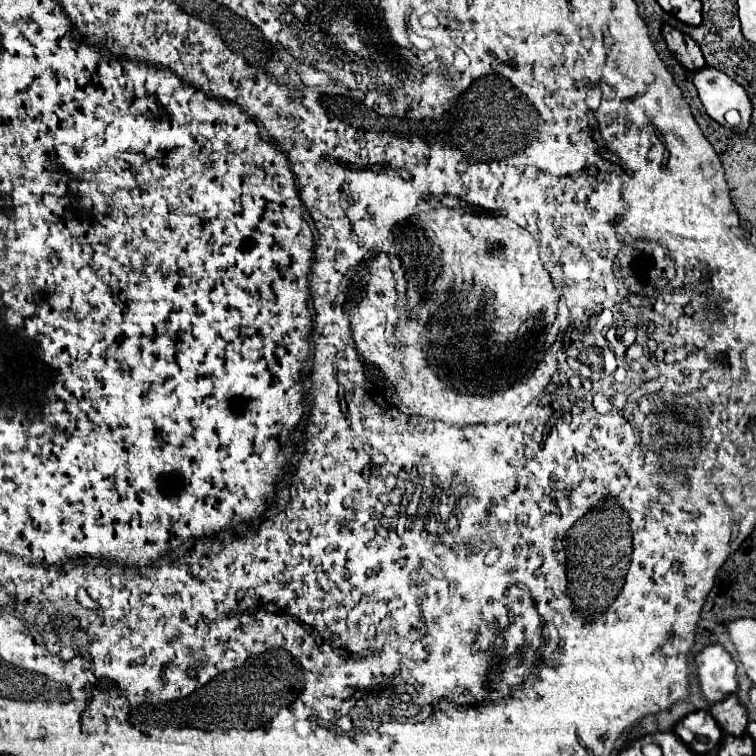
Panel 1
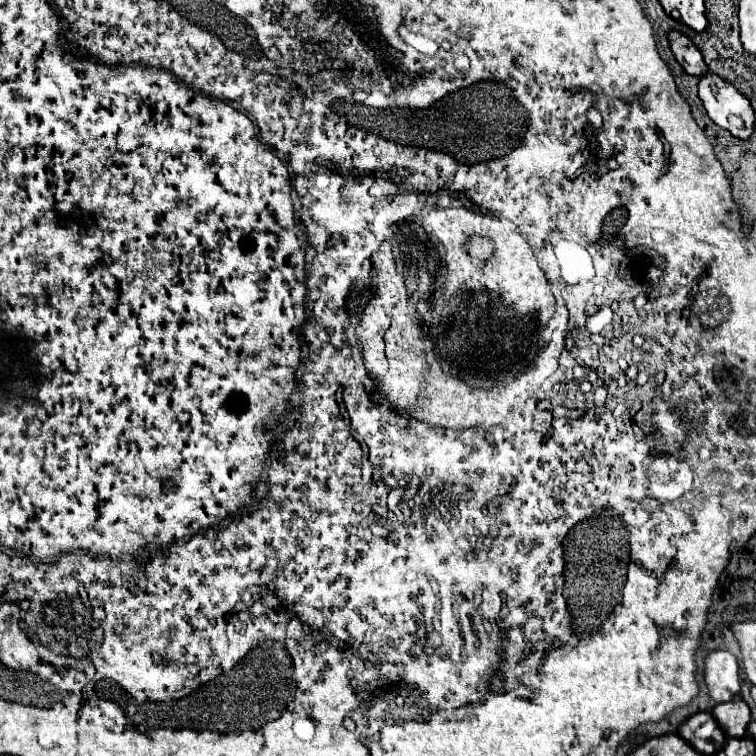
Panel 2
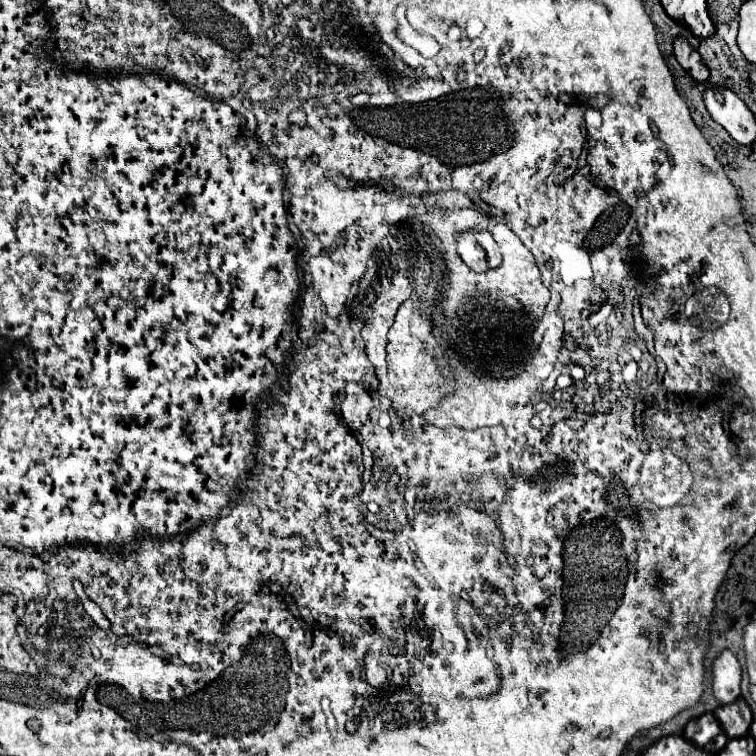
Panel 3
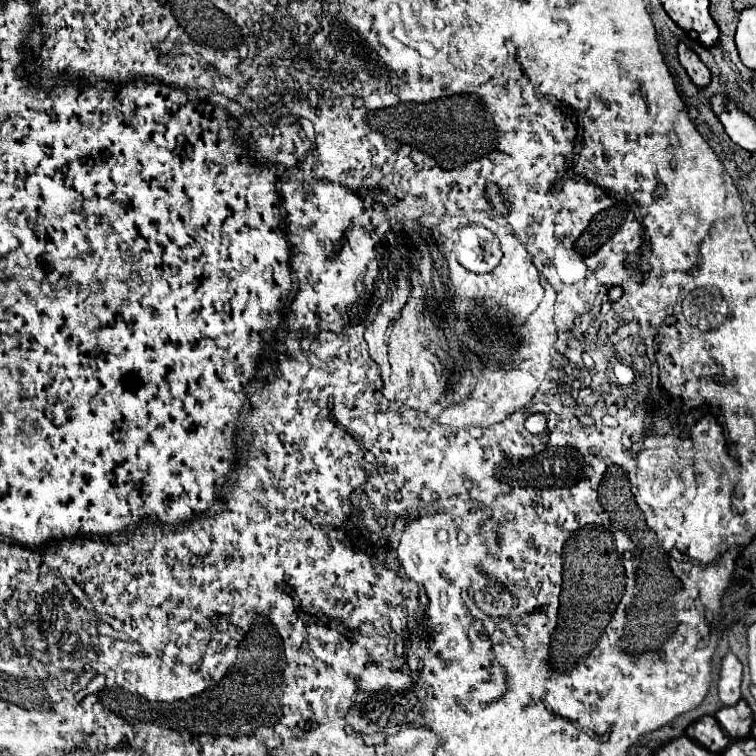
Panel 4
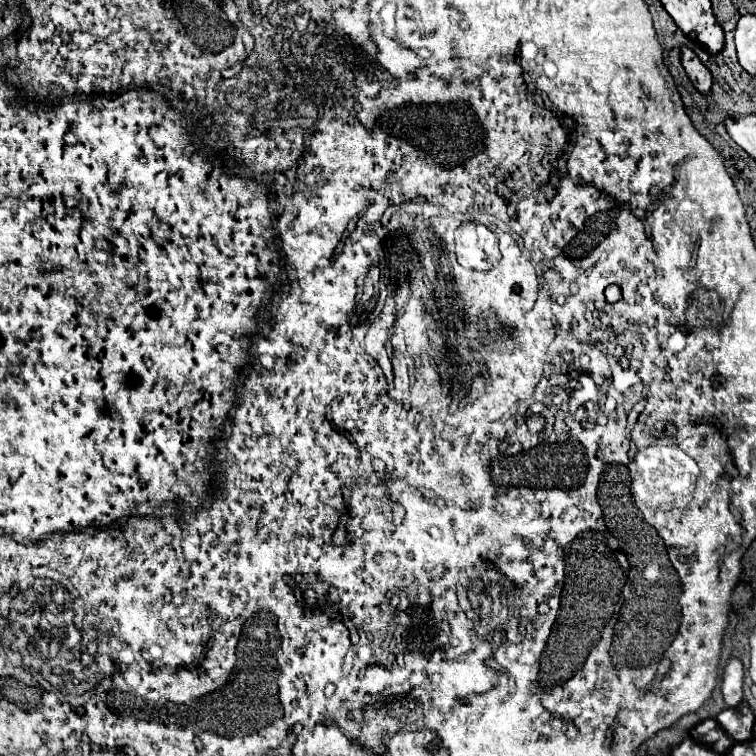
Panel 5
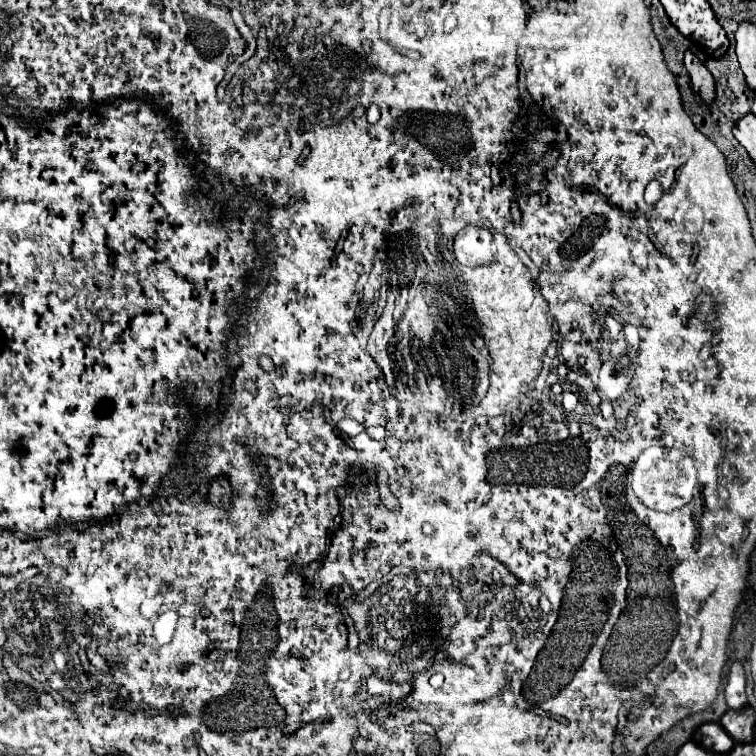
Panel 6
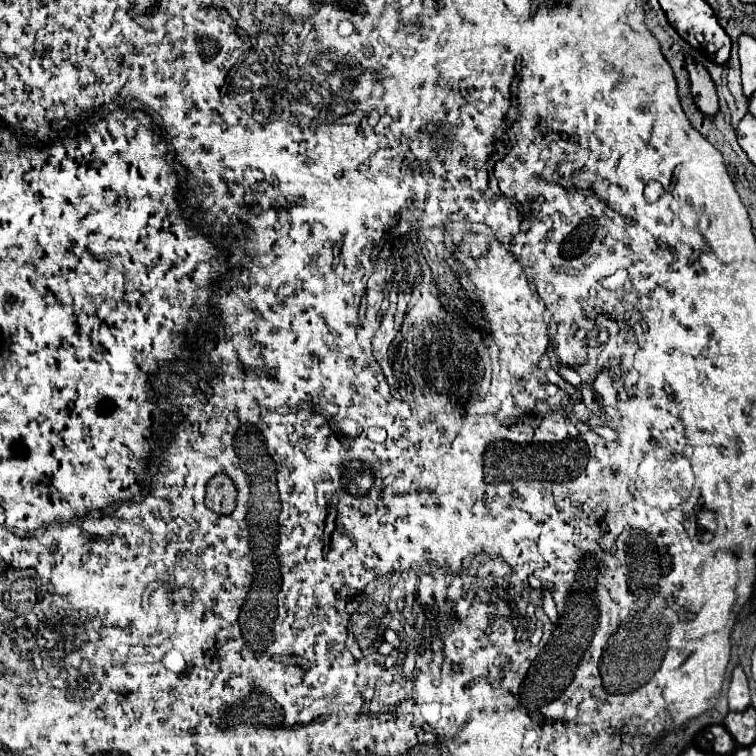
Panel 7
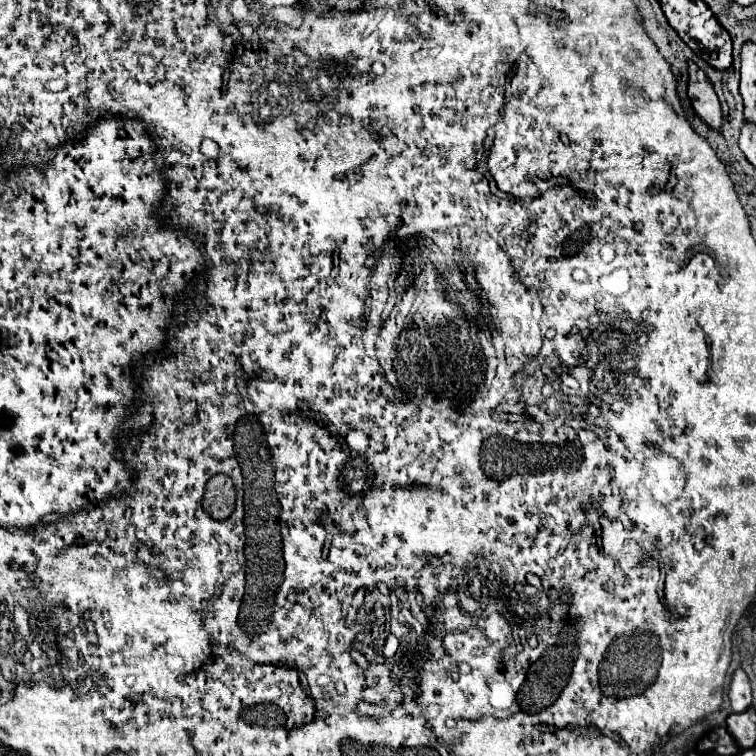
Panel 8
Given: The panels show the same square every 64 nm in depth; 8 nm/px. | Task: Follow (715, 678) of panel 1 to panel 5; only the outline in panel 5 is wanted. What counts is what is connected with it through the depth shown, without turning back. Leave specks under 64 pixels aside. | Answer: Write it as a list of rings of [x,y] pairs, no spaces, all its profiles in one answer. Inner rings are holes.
[[[732,656],[724,668],[724,676],[722,676],[722,696],[724,696],[724,702],[726,706],[736,706],[744,700],[742,696],[742,676],[744,676],[744,670],[742,670],[742,662]]]

